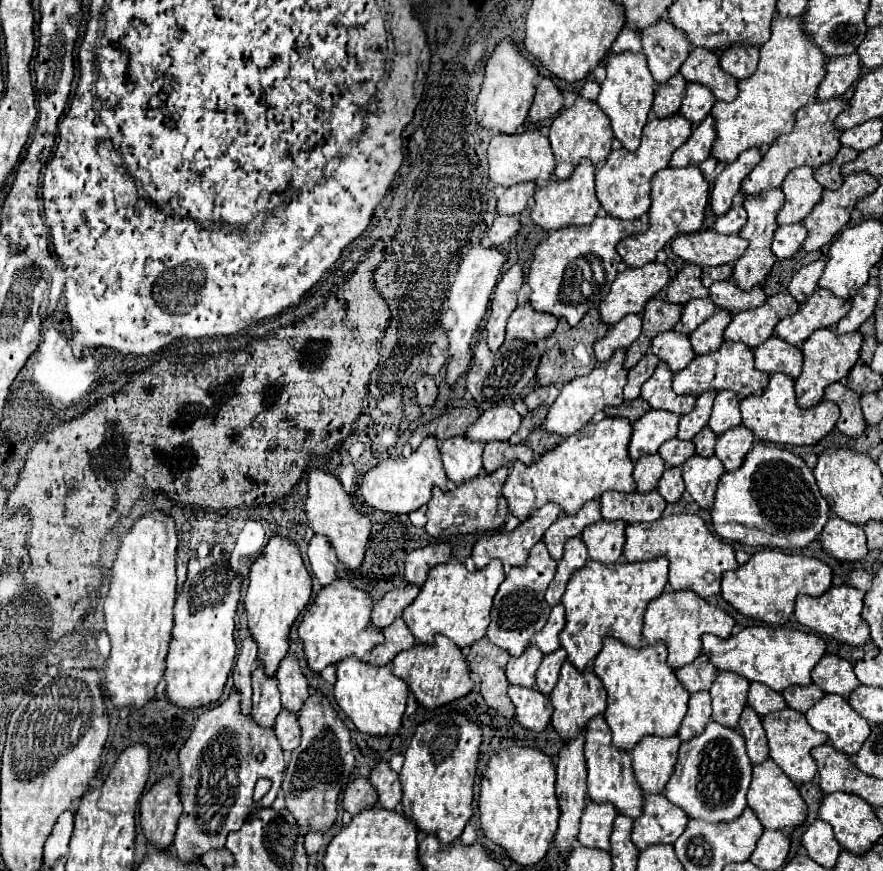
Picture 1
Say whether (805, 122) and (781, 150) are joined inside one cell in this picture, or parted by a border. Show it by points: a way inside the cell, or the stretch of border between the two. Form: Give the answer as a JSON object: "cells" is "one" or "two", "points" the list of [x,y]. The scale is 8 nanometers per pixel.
{"cells":"one","points":[[795,138]]}

